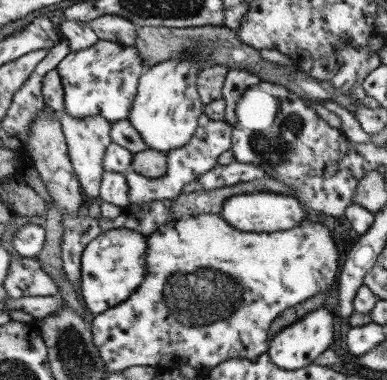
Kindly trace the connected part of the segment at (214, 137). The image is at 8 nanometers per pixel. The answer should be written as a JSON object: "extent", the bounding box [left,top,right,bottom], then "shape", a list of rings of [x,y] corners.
{"extent":[124,112,231,206],"shape":[[[202,112],[193,136],[183,146],[166,152],[165,175],[161,178],[144,178],[130,169],[124,173],[128,187],[129,204],[137,206],[147,202],[175,199],[181,194],[185,184],[199,178],[199,175],[212,170],[217,165],[217,156],[230,148],[230,132],[231,126],[226,122],[208,120]]]}

